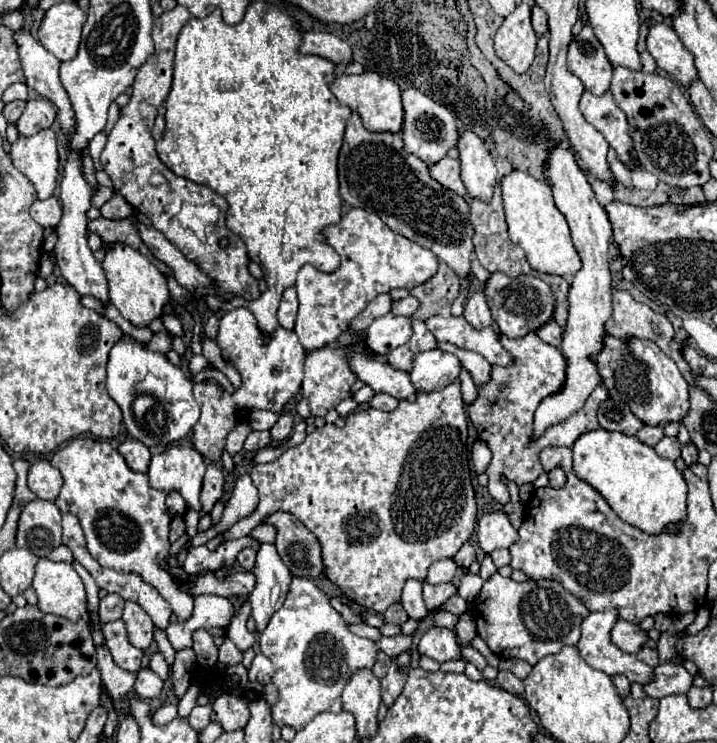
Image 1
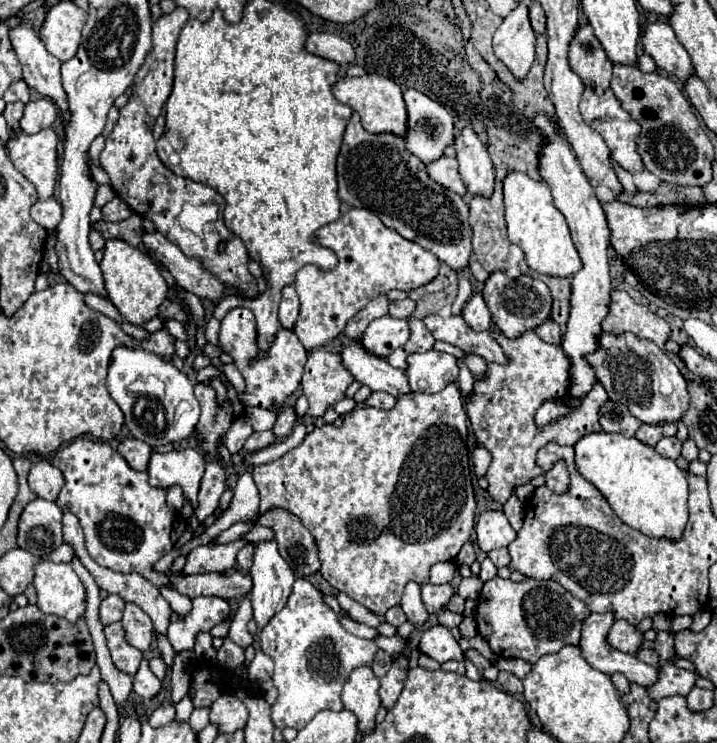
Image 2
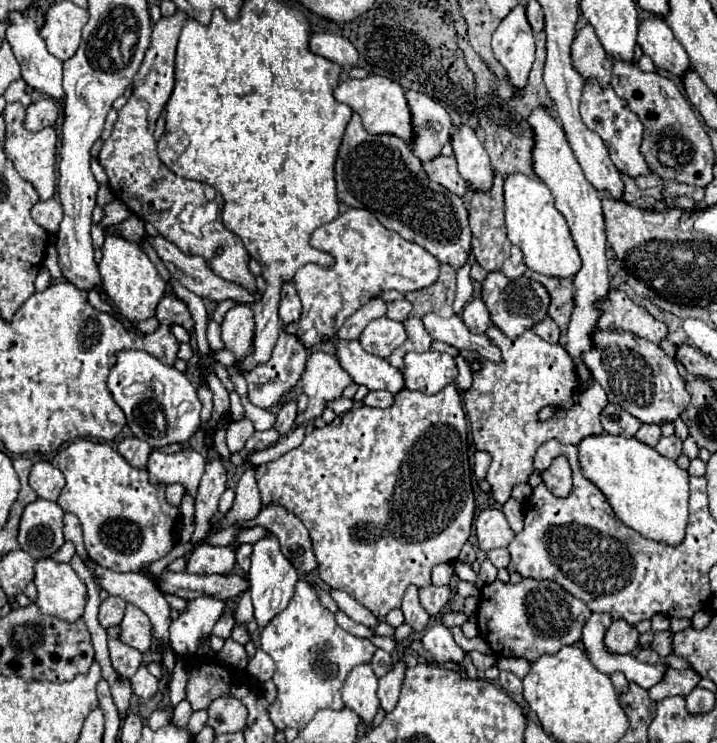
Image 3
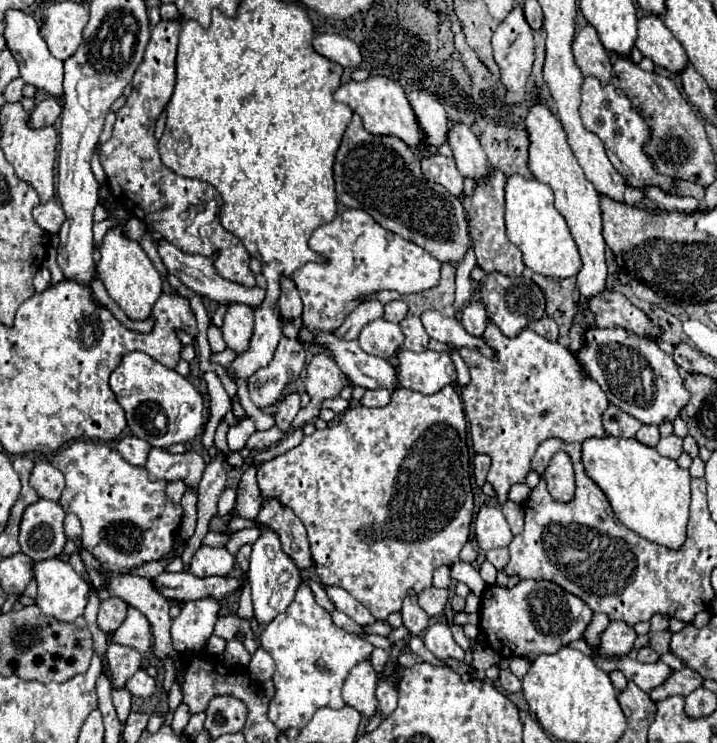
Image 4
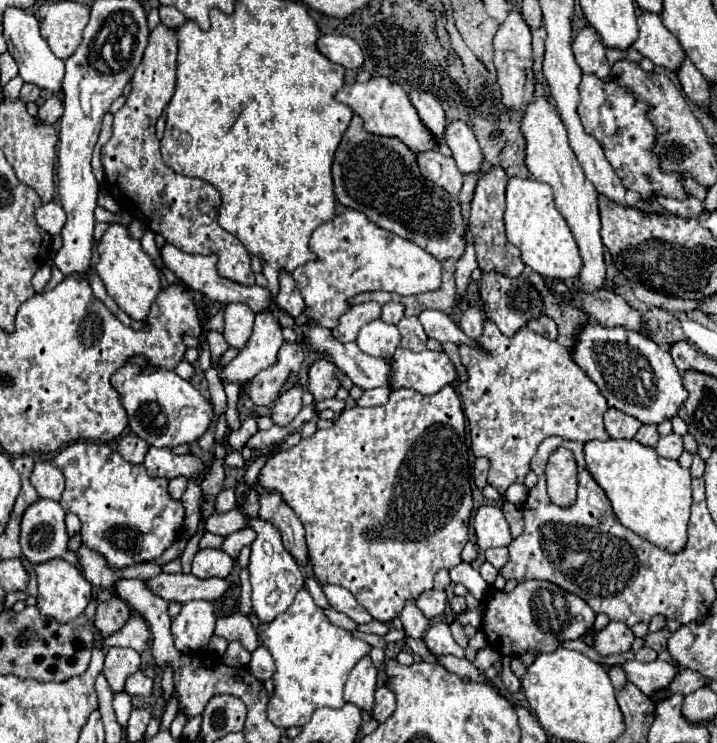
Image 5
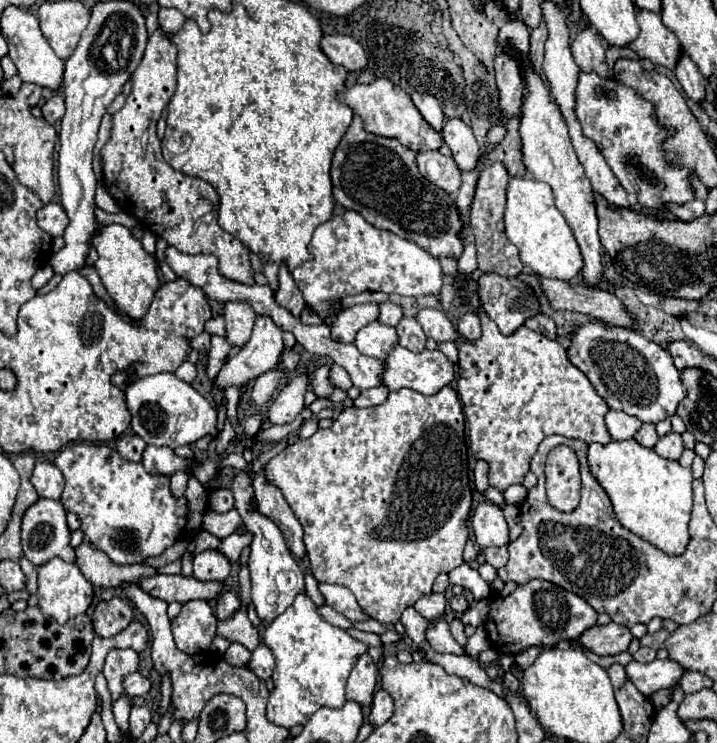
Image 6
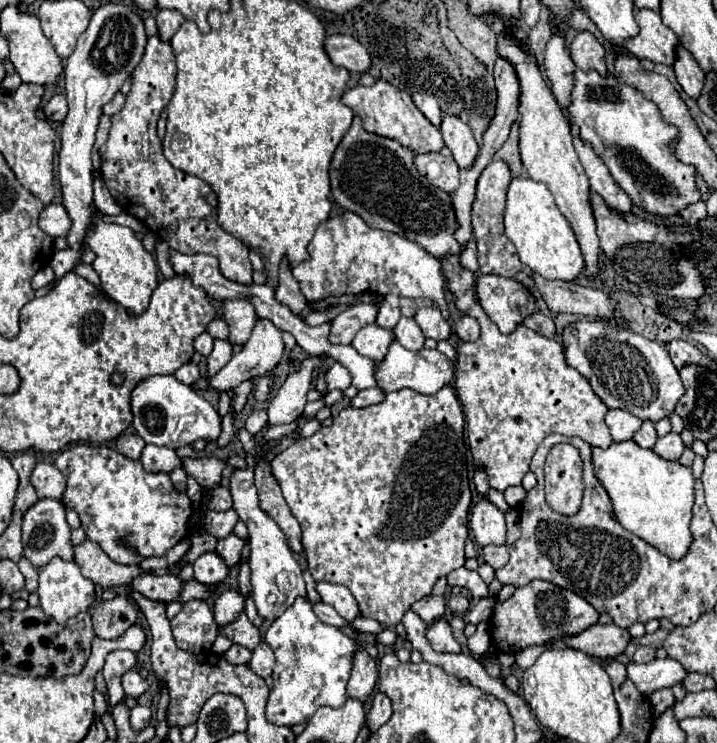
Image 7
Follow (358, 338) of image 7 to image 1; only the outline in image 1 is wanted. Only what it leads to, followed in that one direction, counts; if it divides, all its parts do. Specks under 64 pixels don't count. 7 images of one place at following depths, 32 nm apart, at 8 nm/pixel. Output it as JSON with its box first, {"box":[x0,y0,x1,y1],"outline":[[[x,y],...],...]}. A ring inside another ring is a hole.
{"box":[364,314,412,354],"outline":[[[386,314],[376,318],[370,324],[370,328],[366,330],[364,342],[366,342],[366,348],[374,354],[388,354],[394,348],[406,344],[410,336],[412,336],[410,318]]]}

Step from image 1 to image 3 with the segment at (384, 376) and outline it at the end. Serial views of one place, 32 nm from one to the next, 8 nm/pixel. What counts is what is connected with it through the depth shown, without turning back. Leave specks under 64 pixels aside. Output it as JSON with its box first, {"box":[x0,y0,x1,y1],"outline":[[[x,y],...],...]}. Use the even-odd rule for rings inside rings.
{"box":[330,336,404,394],"outline":[[[332,336],[330,342],[336,348],[336,358],[340,366],[356,384],[366,386],[368,390],[388,390],[392,394],[404,388],[400,370],[390,366],[384,358],[364,352],[358,340],[348,342]]]}

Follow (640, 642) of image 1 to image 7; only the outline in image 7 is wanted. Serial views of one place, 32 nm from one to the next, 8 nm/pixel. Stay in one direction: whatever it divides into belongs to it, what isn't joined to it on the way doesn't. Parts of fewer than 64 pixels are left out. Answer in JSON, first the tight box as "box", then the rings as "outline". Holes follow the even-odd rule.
{"box":[564,624,632,658],"outline":[[[594,624],[576,636],[564,638],[564,644],[570,648],[576,648],[588,656],[614,658],[624,652],[630,638],[632,636],[628,634],[628,630],[624,630],[616,624],[606,624],[606,626]]]}

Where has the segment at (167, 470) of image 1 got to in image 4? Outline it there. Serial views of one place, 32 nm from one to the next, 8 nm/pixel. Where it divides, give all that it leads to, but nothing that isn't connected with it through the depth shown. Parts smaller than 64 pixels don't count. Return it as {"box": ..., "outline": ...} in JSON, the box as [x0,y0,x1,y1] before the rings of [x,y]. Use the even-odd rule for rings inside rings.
{"box":[146,448,204,486],"outline":[[[152,448],[146,460],[146,470],[150,474],[150,480],[184,480],[188,486],[198,486],[202,472],[204,472],[204,460],[196,452],[184,452],[184,454],[170,454],[162,448]]]}

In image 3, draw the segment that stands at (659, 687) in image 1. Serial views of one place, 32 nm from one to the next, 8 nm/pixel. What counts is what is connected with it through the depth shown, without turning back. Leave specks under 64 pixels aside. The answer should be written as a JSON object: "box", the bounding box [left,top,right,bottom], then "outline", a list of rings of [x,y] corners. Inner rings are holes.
{"box":[648,668,700,702],"outline":[[[668,668],[666,676],[662,678],[662,682],[652,686],[648,690],[648,694],[656,702],[660,702],[660,700],[664,700],[668,696],[676,696],[676,694],[688,696],[698,686],[698,682],[700,682],[700,674],[694,672],[692,668],[678,670],[678,672],[674,668]]]}

